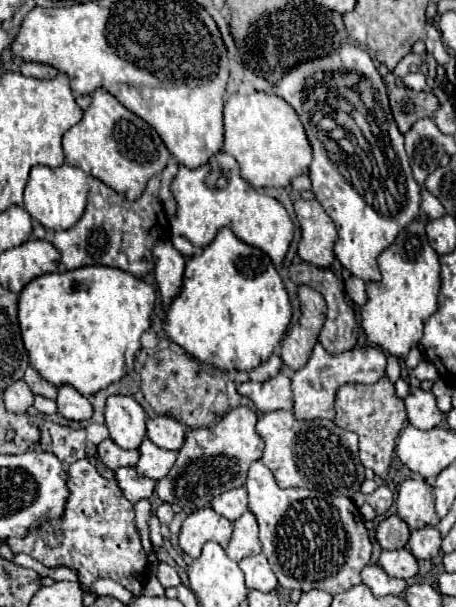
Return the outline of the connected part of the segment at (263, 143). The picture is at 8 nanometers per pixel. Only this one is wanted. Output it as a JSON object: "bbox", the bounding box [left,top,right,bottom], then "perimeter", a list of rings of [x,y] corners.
{"bbox":[224,92,312,188],"perimeter":[[[254,92],[250,96],[244,94],[232,94],[224,104],[224,148],[226,154],[234,156],[240,164],[242,178],[252,184],[254,188],[286,188],[290,186],[290,180],[298,174],[306,174],[308,164],[312,162],[312,148],[308,144],[306,132],[292,108],[286,100],[274,94],[266,92]]]}

